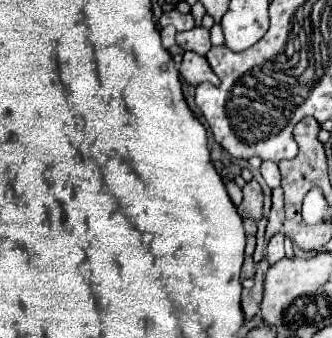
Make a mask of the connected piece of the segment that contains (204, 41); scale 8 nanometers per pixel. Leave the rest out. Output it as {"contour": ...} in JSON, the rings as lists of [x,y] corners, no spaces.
{"contour":[[[193,27],[189,31],[177,33],[177,45],[183,47],[185,51],[193,51],[193,53],[199,53],[199,55],[207,55],[207,51],[211,49],[209,31],[205,27]]]}

